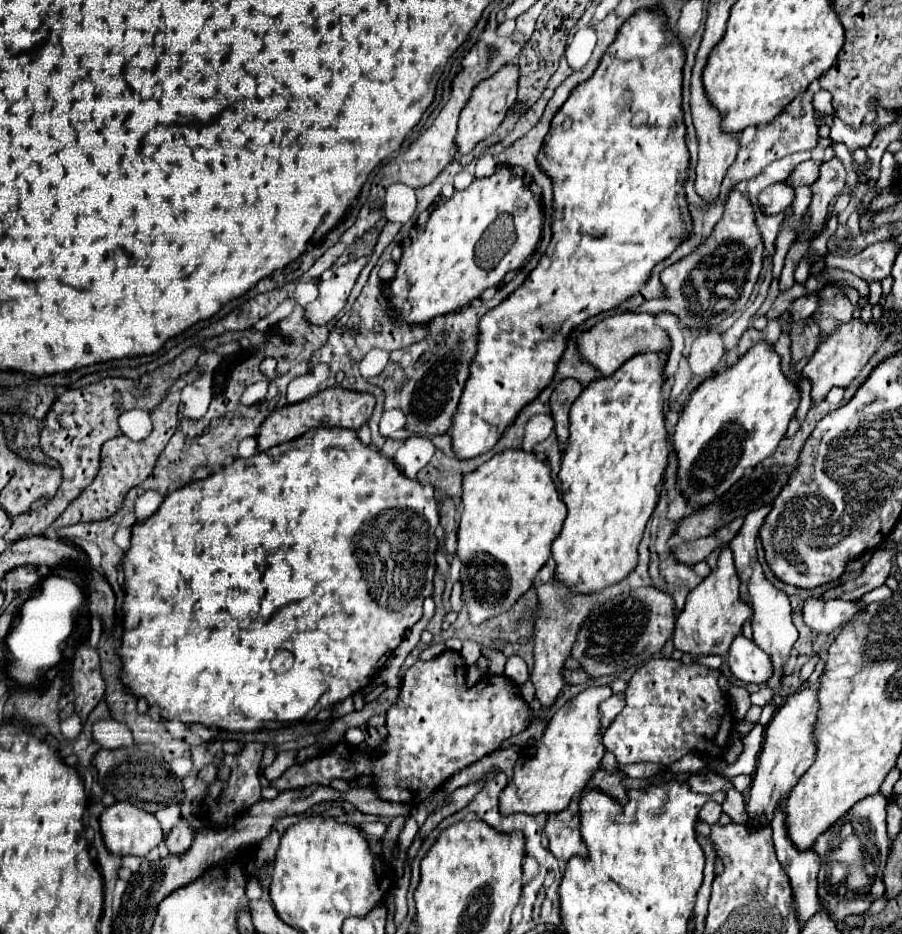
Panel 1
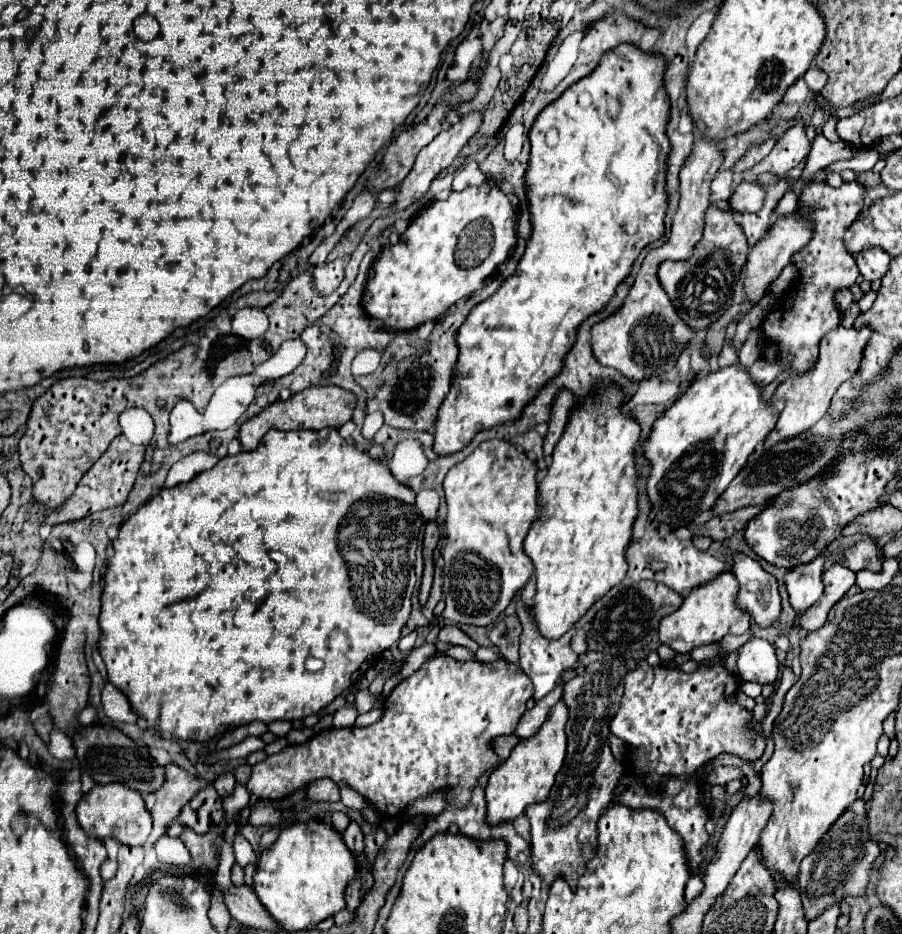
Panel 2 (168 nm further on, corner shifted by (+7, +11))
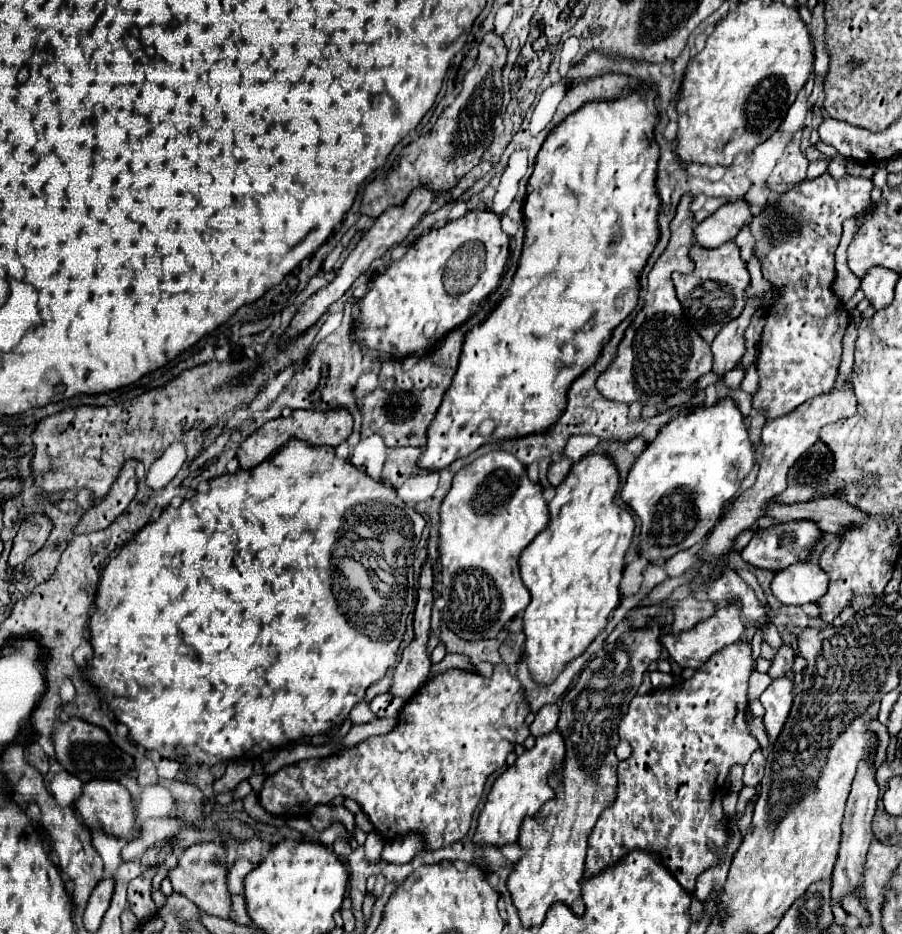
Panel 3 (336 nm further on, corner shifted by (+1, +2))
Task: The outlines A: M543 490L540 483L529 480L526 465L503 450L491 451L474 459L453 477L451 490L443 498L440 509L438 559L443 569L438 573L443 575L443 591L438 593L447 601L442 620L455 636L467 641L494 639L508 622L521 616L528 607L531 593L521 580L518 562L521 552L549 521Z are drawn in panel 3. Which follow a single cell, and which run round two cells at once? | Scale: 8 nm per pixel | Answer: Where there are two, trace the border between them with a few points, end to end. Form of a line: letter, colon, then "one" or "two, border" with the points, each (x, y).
A: one

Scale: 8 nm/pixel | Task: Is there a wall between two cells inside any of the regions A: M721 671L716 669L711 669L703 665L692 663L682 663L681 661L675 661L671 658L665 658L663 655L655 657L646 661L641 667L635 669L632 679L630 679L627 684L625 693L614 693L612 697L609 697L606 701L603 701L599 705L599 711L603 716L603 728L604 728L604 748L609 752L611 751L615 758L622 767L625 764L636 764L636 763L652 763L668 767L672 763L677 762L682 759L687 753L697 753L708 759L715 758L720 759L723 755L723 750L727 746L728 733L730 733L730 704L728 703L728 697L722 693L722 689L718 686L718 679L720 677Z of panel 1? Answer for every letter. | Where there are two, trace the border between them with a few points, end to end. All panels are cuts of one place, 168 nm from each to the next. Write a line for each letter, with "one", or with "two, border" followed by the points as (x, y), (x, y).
A: two, border (625, 693), (624, 706), (604, 729)

